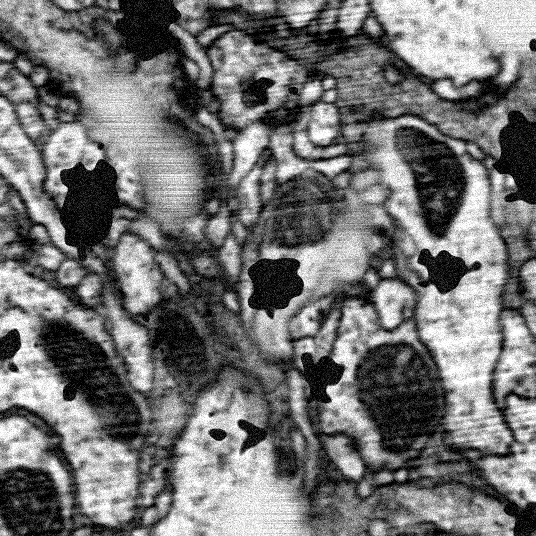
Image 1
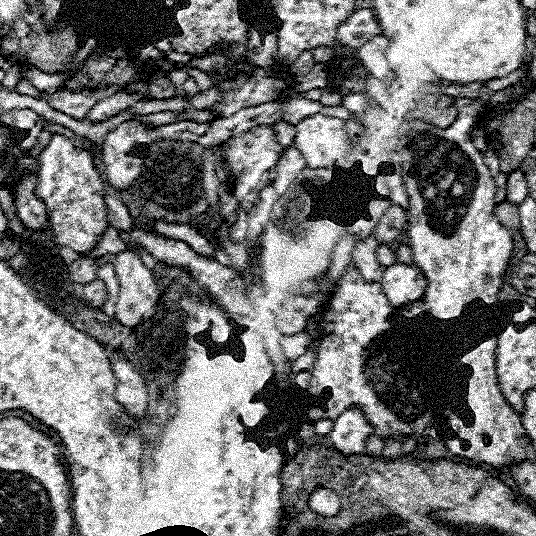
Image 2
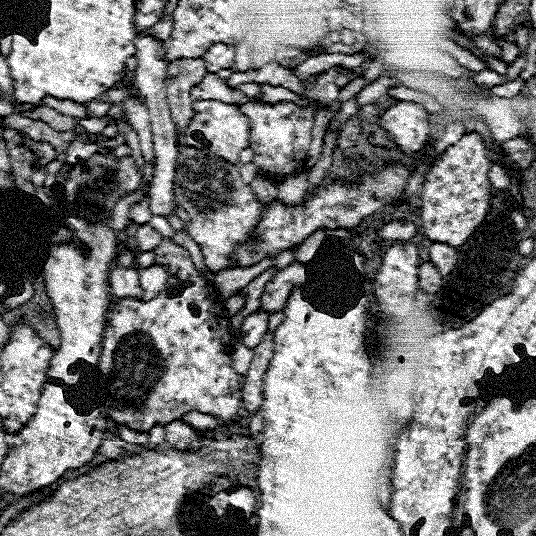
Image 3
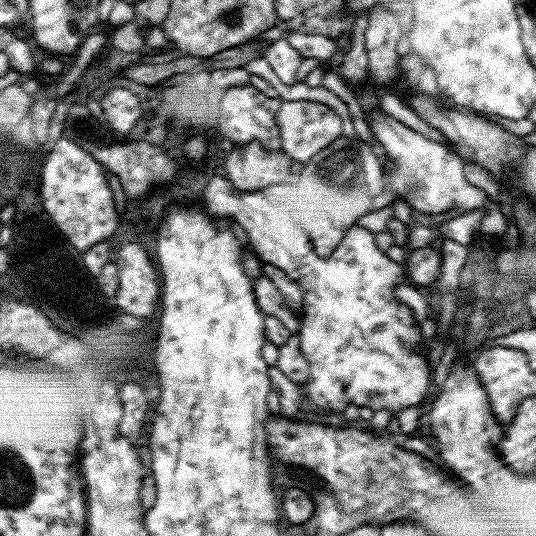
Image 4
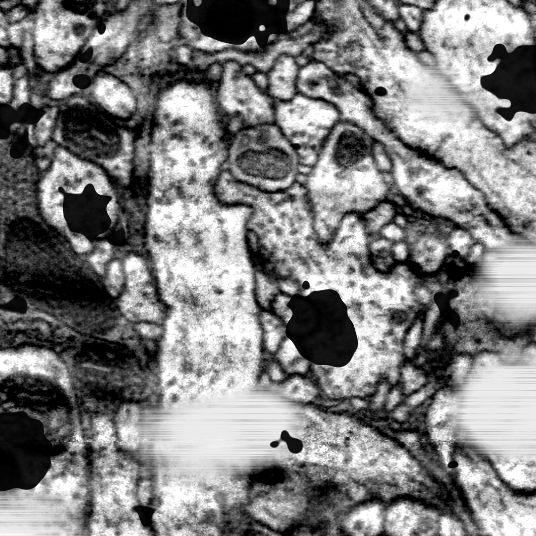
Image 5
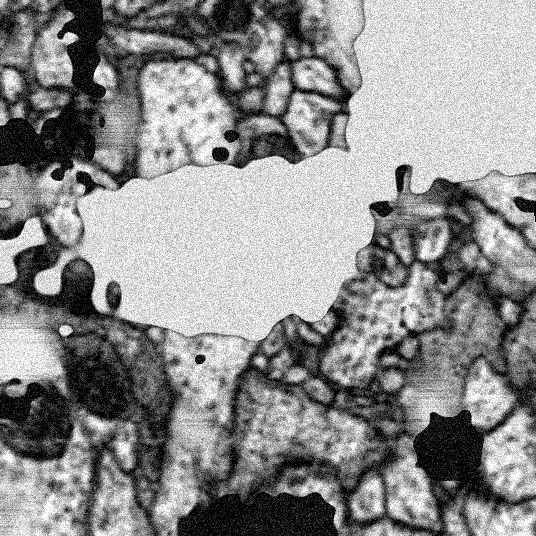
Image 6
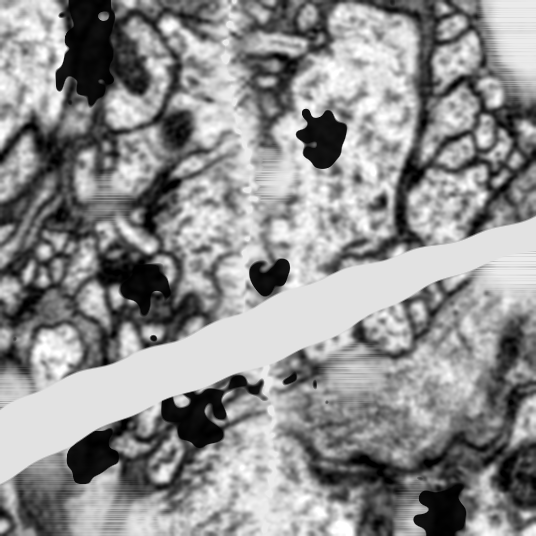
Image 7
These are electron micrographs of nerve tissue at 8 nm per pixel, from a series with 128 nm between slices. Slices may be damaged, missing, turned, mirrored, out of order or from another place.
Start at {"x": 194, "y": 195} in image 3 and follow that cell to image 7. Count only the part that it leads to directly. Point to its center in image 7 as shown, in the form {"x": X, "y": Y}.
{"x": 141, "y": 68}

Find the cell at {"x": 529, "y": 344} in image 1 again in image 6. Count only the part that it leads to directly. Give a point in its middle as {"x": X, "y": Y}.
{"x": 487, "y": 399}

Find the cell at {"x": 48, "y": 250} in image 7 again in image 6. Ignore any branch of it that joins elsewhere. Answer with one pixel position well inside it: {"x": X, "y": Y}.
{"x": 432, "y": 239}

